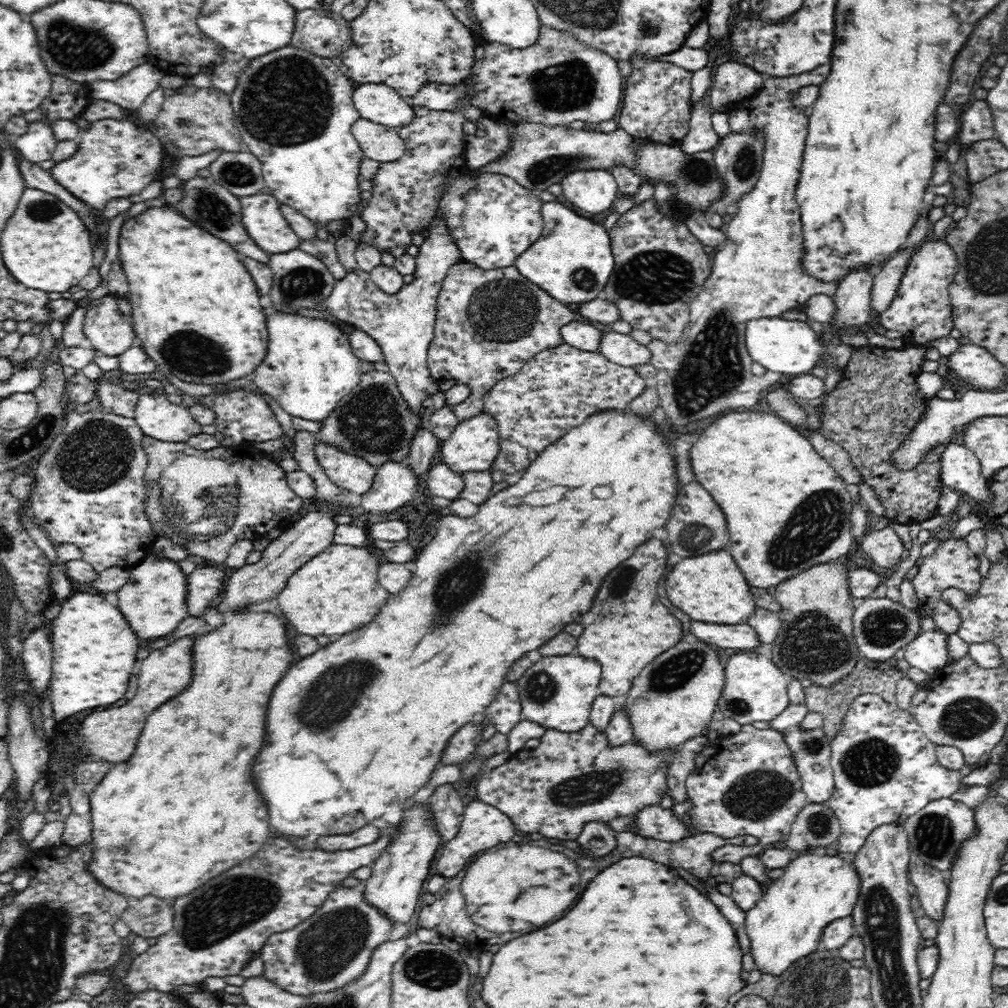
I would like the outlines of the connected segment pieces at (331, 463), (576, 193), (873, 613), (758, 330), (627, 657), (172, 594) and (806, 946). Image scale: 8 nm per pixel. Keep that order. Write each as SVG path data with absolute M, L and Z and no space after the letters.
M324 443L315 446L315 453L320 466L336 486L361 496L370 490L377 473L376 466Z
M604 170L571 172L561 184L564 198L592 216L612 208L619 192L613 174Z
M869 596L864 600L857 601L852 620L853 635L859 653L867 659L868 663L885 665L885 661L894 657L897 650L910 644L921 633L921 617L917 611L912 611L901 603L896 604L886 597Z
M779 317L758 318L749 321L744 340L752 362L757 362L766 370L780 372L787 379L810 373L814 367L819 365L820 356L825 351L834 355L833 367L843 369L850 361L853 352L859 348L843 342L829 344L827 347L822 346L818 334L810 329L809 324L798 322L798 320L782 320Z
M656 538L642 544L634 556L604 578L592 610L582 616L583 633L577 638L576 650L583 658L596 660L601 665L599 689L602 695L622 698L646 664L651 664L656 656L682 640L680 620L674 618L662 602L658 602L656 592L668 554Z
M150 554L129 571L127 583L117 593L118 608L140 640L169 636L184 618L188 618L186 575L170 560L160 560Z
M802 853L794 857L784 868L780 878L768 881L768 889L759 903L745 912L744 928L750 942L750 955L760 974L780 976L797 963L798 959L821 949L820 940L824 928L832 921L851 916L860 894L860 877L856 869L844 862L840 855L816 855Z

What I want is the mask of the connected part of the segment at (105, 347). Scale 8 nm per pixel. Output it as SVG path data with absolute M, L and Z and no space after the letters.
M107 294L100 303L88 308L84 322L84 334L100 354L120 356L137 345L132 329L132 318L120 312L117 297Z

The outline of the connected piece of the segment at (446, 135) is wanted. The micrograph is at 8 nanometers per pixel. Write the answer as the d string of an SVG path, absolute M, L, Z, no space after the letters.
M414 106L414 119L410 124L404 125L403 127L398 127L397 131L398 134L402 137L402 140L405 142L405 153L404 156L401 156L398 160L394 162L387 162L387 163L380 163L378 172L376 172L375 176L371 179L373 188L372 188L372 195L361 207L361 214L360 218L364 221L366 227L364 232L362 233L361 237L356 240L356 244L359 245L361 243L373 246L378 250L380 255L383 253L390 253L394 258L401 257L403 254L407 253L407 248L412 245L412 236L414 234L418 234L423 227L429 226L431 220L436 215L436 204L438 204L438 200L440 200L440 194L442 194L441 185L445 179L449 177L458 177L464 172L470 170L469 166L467 165L465 159L465 133L462 131L462 126L464 126L465 121L467 119L463 116L461 112L438 112L424 106Z

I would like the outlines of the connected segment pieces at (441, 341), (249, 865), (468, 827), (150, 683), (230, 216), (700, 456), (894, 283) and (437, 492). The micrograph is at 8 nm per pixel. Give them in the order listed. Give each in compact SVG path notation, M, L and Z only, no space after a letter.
M464 260L448 269L440 284L436 306L435 331L427 350L427 365L432 378L437 381L458 380L459 384L467 384L472 388L468 398L452 406L452 411L460 423L482 413L482 396L496 382L516 374L533 356L544 349L556 348L564 343L561 329L579 319L578 313L574 313L568 305L562 304L528 281L514 265L484 270L477 264Z
M390 836L388 838L380 837L372 844L352 850L328 852L320 848L315 850L294 850L292 848L290 854L286 854L284 840L270 838L256 856L230 868L222 876L212 878L202 888L196 888L196 892L190 892L186 896L179 896L171 901L174 915L173 927L158 937L157 944L139 954L133 960L126 978L118 978L118 981L125 988L129 988L135 996L146 988L160 992L173 992L174 986L202 984L208 977L221 979L224 976L240 974L242 967L248 964L254 956L258 956L258 952L271 934L288 931L312 916L324 904L324 900L328 898L328 894L332 890L344 888L340 886L340 880L348 878L357 868L373 863L380 856L380 852L388 846L390 838Z
M476 801L468 804L463 812L460 830L454 839L444 843L444 848L436 856L436 870L438 874L450 879L466 868L466 864L487 851L496 844L510 842L512 836L518 833L512 819L506 816L500 809L484 802Z
M194 635L186 636L176 640L176 642L152 652L146 660L138 664L138 690L136 698L132 698L126 706L120 708L110 708L108 712L94 712L86 716L82 722L82 738L86 742L86 748L89 750L91 759L106 762L124 762L130 760L130 754L136 748L136 738L142 732L142 726L150 712L154 712L160 704L168 702L170 698L178 696L180 692L186 690L190 684L192 676L192 644L194 644Z
M192 178L181 186L183 193L182 200L178 204L178 212L182 212L186 218L190 218L192 222L196 222L198 226L202 226L204 230L208 230L210 234L226 240L228 244L232 244L232 248L236 248L236 252L248 256L248 258L260 261L266 265L269 264L270 255L260 249L256 243L250 238L250 235L242 225L242 211L240 199L235 194L230 193L224 186L217 184L210 178Z
M730 410L725 414L726 416L722 416L720 420L716 420L716 422L710 424L702 432L702 436L697 436L696 444L690 448L690 462L692 462L692 468L694 468L694 478L710 492L710 496L716 500L716 504L726 514L728 532L730 532L730 542L726 544L726 550L734 556L734 560L740 566L740 570L744 572L744 578L747 580L749 586L760 589L776 587L778 584L783 583L784 580L808 571L808 568L846 559L855 550L856 545L856 541L851 534L850 512L852 512L852 502L850 494L846 489L846 483L834 471L834 468L814 451L806 435L800 434L797 429L792 428L789 423L784 422L773 413L762 413L760 410L756 412Z
M906 247L898 250L896 256L888 259L885 265L873 278L871 288L871 307L876 313L881 313L889 307L898 292L902 277L909 265L917 247Z
M446 463L434 465L428 472L425 483L433 496L456 500L464 490L464 477L452 471Z

